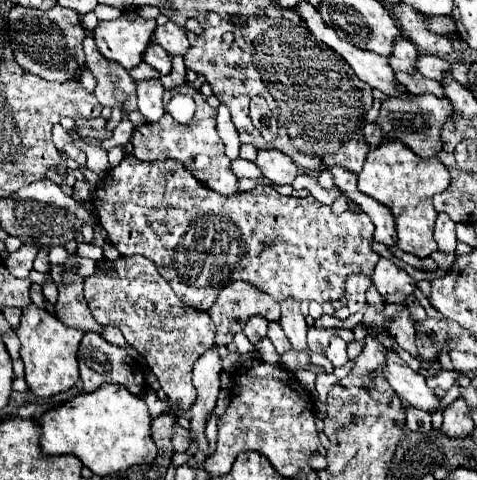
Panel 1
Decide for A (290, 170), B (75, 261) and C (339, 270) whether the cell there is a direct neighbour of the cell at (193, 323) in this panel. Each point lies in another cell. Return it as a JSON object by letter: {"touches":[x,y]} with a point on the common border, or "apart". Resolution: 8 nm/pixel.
{"A":"apart","B":{"touches":[86,301]},"C":{"touches":[166,280]}}

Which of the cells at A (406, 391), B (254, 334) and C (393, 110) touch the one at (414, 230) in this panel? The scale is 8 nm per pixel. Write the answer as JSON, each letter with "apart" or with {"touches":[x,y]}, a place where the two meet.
{"A":"apart","B":"apart","C":{"touches":[410,149]}}

